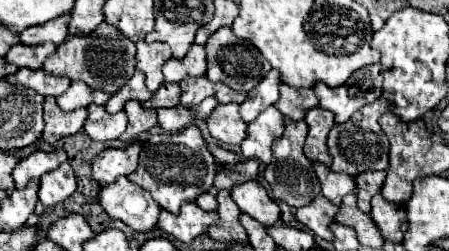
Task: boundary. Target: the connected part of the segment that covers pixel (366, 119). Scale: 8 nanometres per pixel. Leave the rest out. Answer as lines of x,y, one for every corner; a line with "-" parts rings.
378,98
372,104
366,104
358,112
352,114
352,118
344,124
336,124
328,136
328,150
332,156
332,170
344,172
350,176
358,176
362,172
374,172
374,170
386,170
388,168
388,138
382,132
378,118
388,112
392,104
388,100

